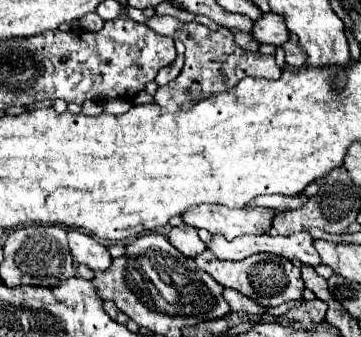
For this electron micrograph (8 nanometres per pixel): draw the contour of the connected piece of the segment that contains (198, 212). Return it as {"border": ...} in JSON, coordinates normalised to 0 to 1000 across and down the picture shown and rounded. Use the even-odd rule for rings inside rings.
{"border":[[[554,608],[499,638],[515,668],[648,709],[676,691],[737,691],[753,674],[753,620],[632,620],[615,608]]]}

